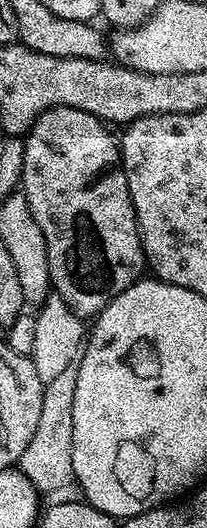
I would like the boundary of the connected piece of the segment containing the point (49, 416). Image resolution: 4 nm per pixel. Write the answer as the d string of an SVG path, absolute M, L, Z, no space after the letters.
M81 357L74 358L68 368L43 388L41 414L33 439L25 447L18 468L42 494L74 482L73 473L73 396L77 389Z

